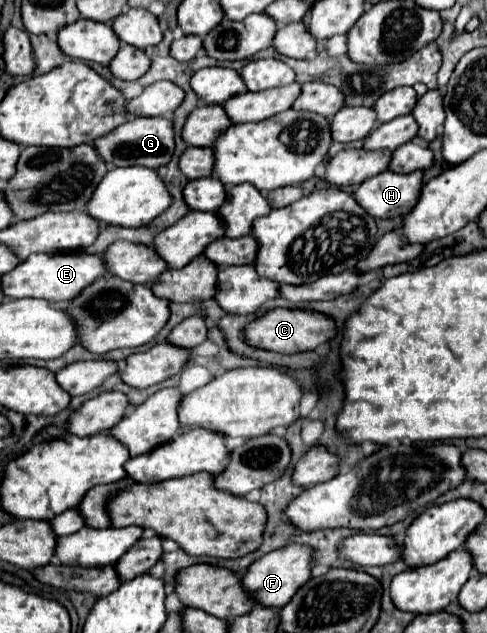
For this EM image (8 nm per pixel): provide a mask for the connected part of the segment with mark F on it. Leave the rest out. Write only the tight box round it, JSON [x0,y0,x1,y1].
[242,542,314,610]

